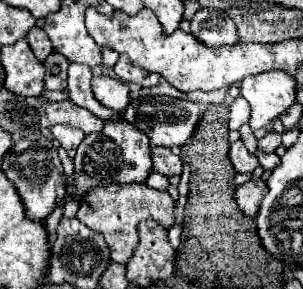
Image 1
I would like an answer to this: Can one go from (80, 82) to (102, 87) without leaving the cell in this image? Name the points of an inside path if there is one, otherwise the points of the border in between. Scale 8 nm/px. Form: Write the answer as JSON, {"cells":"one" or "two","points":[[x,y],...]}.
{"cells":"two","points":[[93,77],[91,87],[96,100],[106,108],[111,108],[122,116]]}

